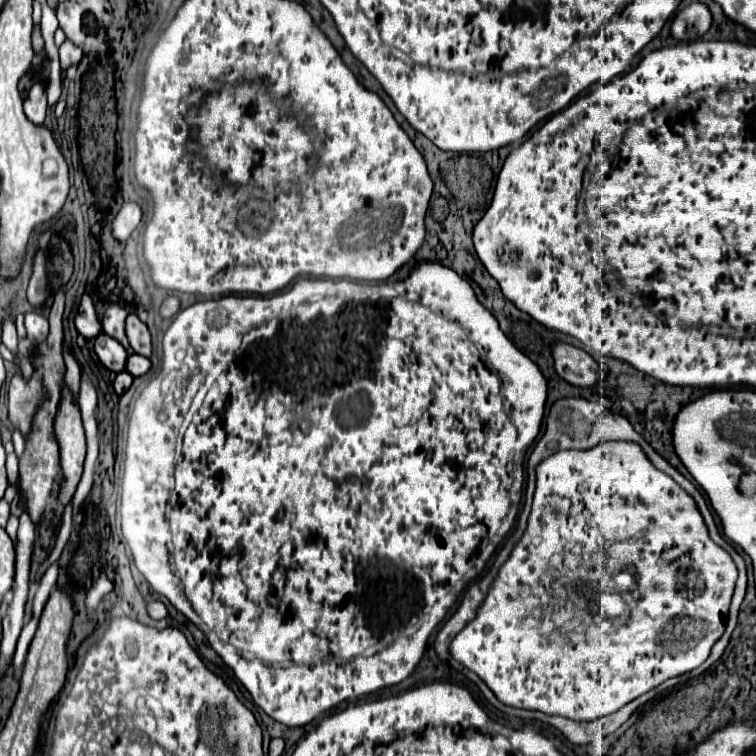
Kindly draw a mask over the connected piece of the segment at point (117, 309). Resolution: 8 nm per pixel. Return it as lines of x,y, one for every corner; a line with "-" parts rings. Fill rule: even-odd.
110,305
104,313
104,317
100,319
102,323
102,331
110,337
114,337
116,341
120,341
120,345
126,349
130,347
128,345
128,339
126,339
126,333
124,333
124,319
126,319
128,311
120,305

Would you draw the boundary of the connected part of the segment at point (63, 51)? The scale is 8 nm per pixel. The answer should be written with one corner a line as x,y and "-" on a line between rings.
66,39
64,45
58,47
58,53
60,53
60,65
62,67
70,67
74,61
82,59
82,49
78,45
74,45
70,39

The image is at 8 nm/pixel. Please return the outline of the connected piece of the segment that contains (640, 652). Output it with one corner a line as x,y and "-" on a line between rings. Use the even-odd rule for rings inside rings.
602,441
594,449
586,451
558,451
536,465
536,489
528,527
522,539
514,545
510,557
500,567
486,599
476,611
476,617
468,621
466,627
452,639
448,653
454,661
474,671
504,705
542,711
544,715
558,715
572,721
596,721
616,713
660,683
700,667
708,659
712,645
724,633
724,621
734,593
736,577
738,569
732,557
722,547
714,545
714,541
708,537
708,529
702,521
702,515
698,513
698,507
694,505
694,499
678,483
674,483
672,477
666,477
666,473
654,469
650,459
642,453
640,445
634,445
632,441

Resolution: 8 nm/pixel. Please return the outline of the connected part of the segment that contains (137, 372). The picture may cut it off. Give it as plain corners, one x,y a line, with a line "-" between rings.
136,353
128,355
128,359
126,359
126,371
128,371
132,377
140,377
140,375
144,375
148,369
150,369
148,357
142,357
142,355
136,355

